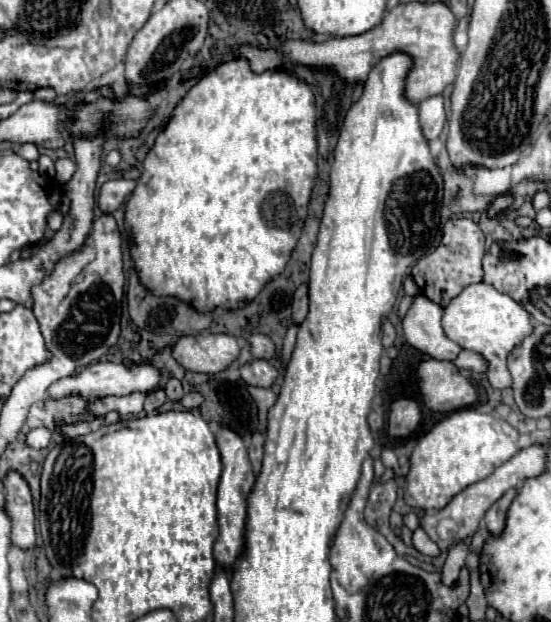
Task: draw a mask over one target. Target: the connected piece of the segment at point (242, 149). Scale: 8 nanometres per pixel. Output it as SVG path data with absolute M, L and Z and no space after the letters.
M233 58L207 72L175 106L171 120L167 122L167 126L163 128L163 132L157 136L155 144L147 152L139 184L135 186L129 202L125 204L125 224L129 226L129 232L133 236L131 256L143 286L155 290L155 294L175 294L175 298L187 298L187 302L195 302L199 310L213 310L219 306L233 310L251 302L273 276L279 276L291 256L291 250L299 240L303 228L301 222L305 222L307 218L307 204L317 176L315 124L317 124L317 108L315 108L315 96L311 88L283 68L265 70L257 74L249 68L247 58Z

